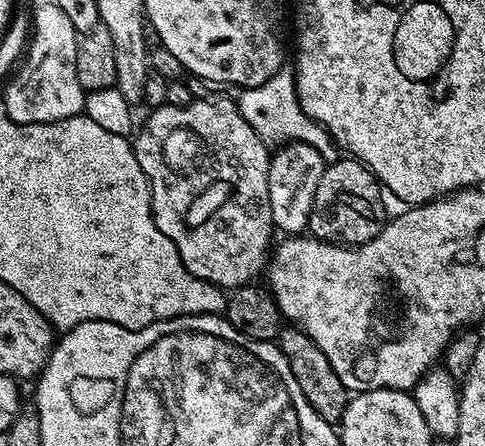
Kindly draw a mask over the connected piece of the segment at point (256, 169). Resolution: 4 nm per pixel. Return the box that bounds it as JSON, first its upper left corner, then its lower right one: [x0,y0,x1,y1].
[132,97,274,289]

